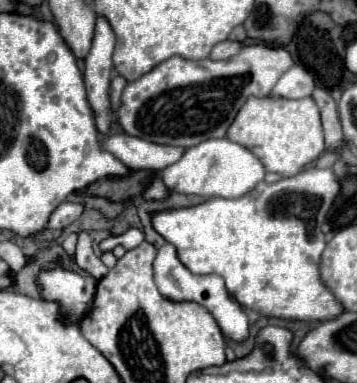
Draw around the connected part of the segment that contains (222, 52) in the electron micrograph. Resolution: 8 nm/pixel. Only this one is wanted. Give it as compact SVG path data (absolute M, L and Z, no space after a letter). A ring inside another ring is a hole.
M221 41L219 45L215 45L213 47L213 51L211 51L211 59L229 59L229 57L233 57L233 55L237 55L239 51L241 51L241 43L239 41Z

